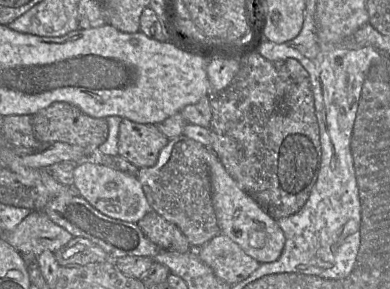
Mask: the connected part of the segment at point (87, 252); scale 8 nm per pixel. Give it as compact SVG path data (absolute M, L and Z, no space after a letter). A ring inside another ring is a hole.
M72 237L54 254L59 266L86 265L110 260L100 246L83 237Z

